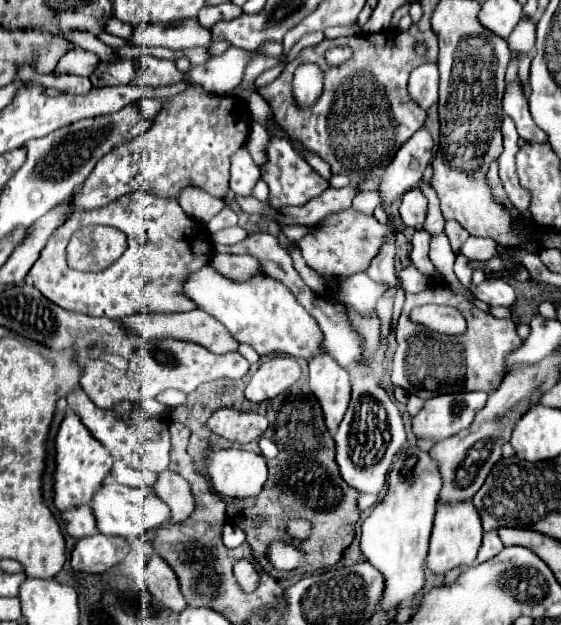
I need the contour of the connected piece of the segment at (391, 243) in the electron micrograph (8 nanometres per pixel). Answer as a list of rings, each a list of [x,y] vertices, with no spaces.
[[[390,233],[386,237],[386,245],[380,249],[380,253],[374,257],[370,267],[366,269],[366,275],[374,281],[384,281],[390,287],[396,285],[396,269],[394,269],[394,255],[396,255],[396,237]]]

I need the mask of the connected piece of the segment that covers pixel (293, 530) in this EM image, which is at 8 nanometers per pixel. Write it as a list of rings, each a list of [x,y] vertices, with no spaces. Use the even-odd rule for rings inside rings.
[[[292,519],[292,521],[288,521],[286,533],[288,533],[290,537],[298,539],[298,541],[304,541],[304,539],[310,537],[310,529],[312,529],[310,521],[306,521],[306,519]]]

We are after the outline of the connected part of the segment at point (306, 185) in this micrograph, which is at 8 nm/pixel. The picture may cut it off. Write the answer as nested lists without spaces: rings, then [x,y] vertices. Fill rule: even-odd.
[[[272,135],[272,139],[268,141],[268,147],[266,147],[266,163],[260,167],[260,171],[262,171],[262,177],[260,179],[266,181],[266,185],[270,189],[270,201],[268,201],[268,205],[274,207],[274,209],[306,205],[310,199],[318,197],[328,187],[328,181],[322,179],[302,159],[302,155],[294,151],[294,147],[284,137],[276,137],[276,135]]]

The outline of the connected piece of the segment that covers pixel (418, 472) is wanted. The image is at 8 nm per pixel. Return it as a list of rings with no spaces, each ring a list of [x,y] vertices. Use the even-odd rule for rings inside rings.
[[[410,447],[392,463],[388,493],[362,523],[360,549],[386,579],[386,591],[380,603],[382,609],[408,605],[424,587],[424,561],[428,555],[428,537],[432,531],[440,489],[442,479],[438,473],[438,463],[418,447]]]

